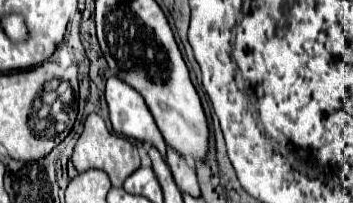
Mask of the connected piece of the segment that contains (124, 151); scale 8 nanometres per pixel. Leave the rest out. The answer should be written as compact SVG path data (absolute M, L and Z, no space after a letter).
M89 114L87 120L85 120L83 134L77 140L75 150L73 150L73 166L77 168L77 172L85 172L89 168L105 170L109 174L109 178L111 178L111 184L113 186L121 186L123 180L129 174L133 174L133 170L137 170L141 166L141 158L139 158L139 152L137 152L135 144L129 138L109 132L101 116Z

